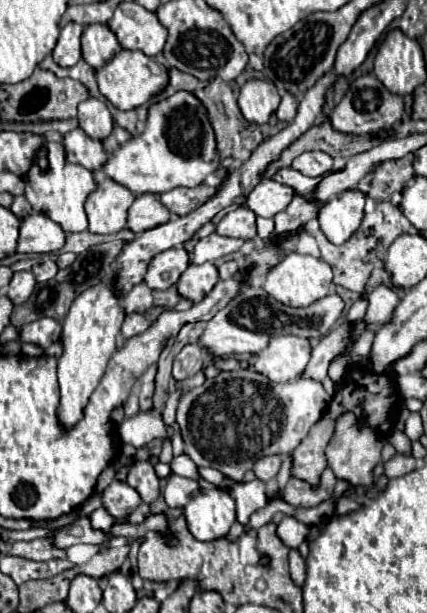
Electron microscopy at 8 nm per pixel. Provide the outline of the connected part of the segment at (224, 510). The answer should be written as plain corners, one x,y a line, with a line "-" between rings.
222,488
196,490
184,506
188,530
200,542
224,538
236,522
234,498

